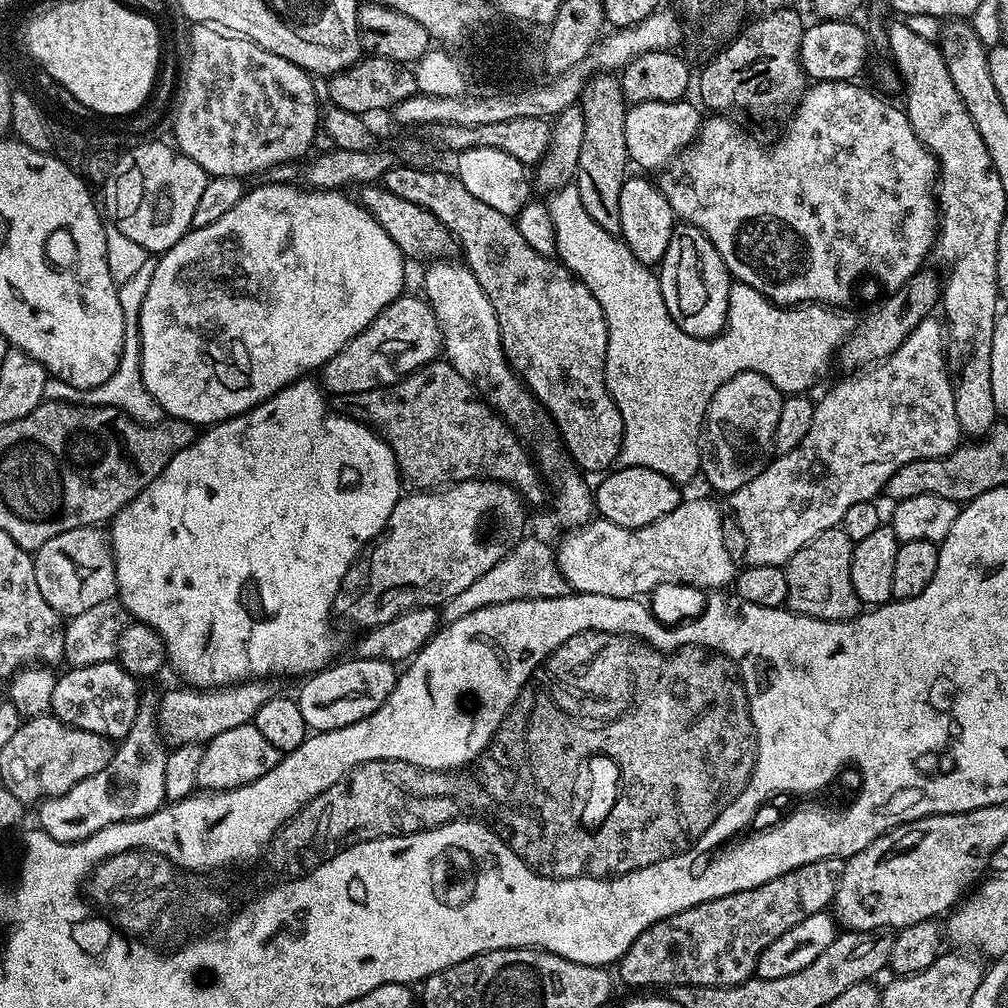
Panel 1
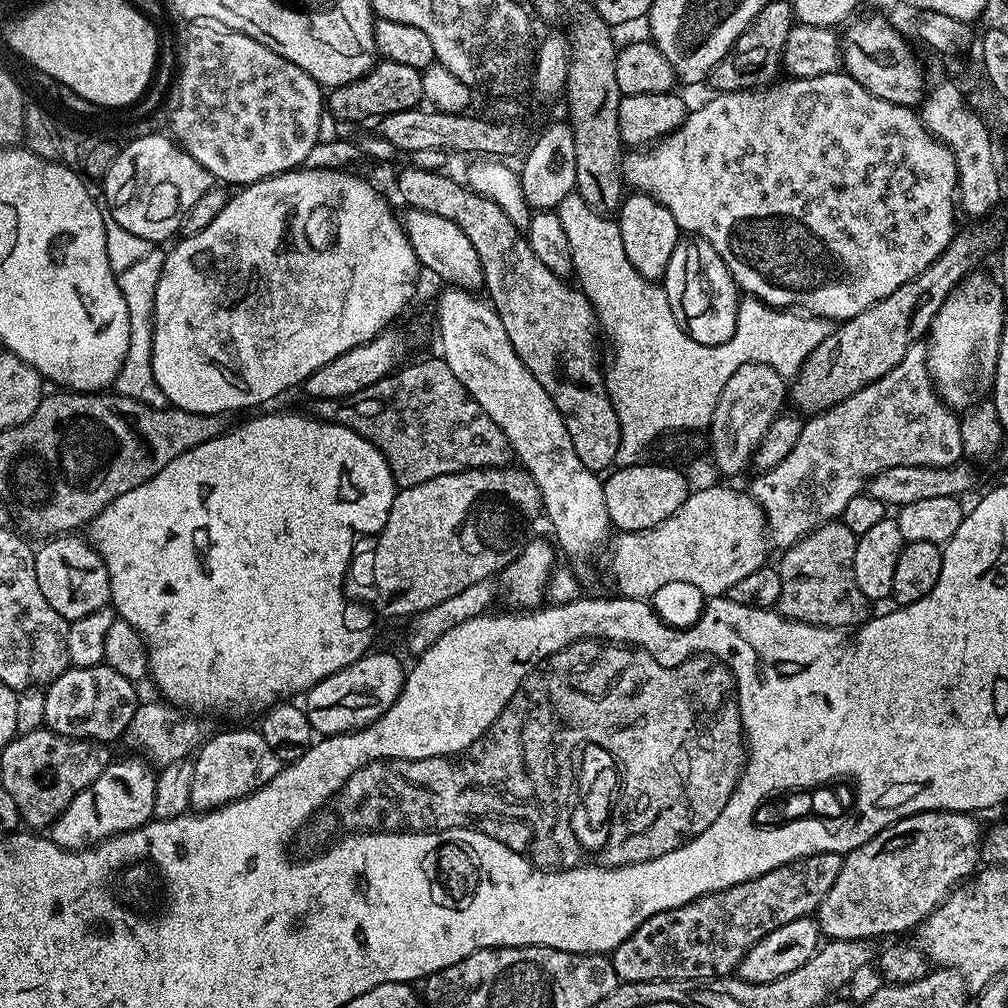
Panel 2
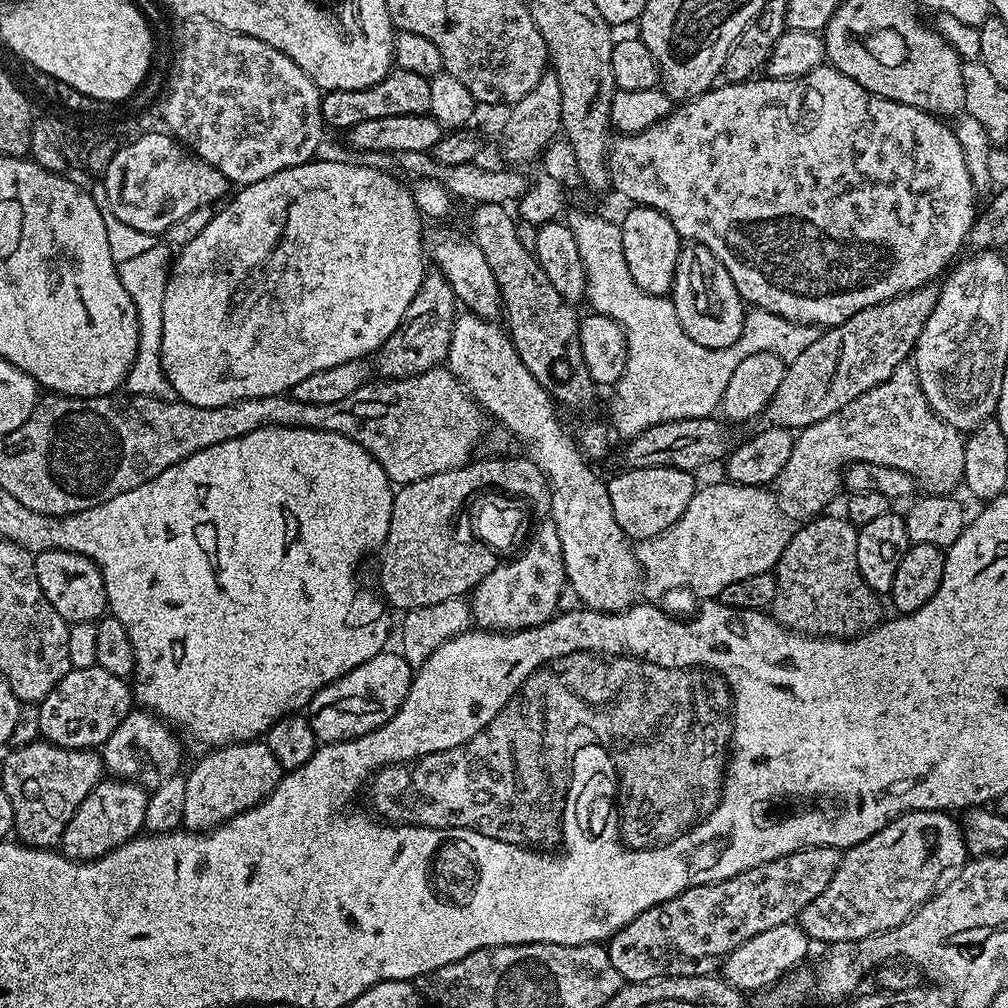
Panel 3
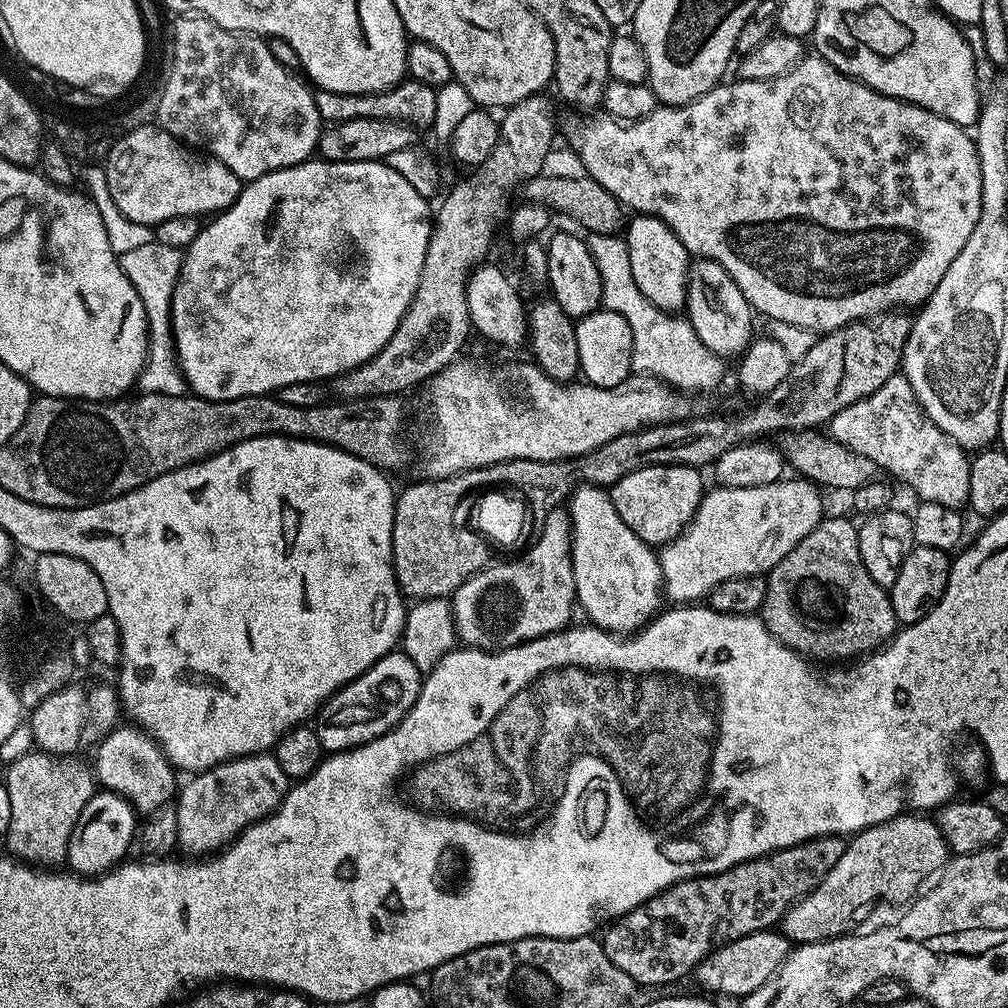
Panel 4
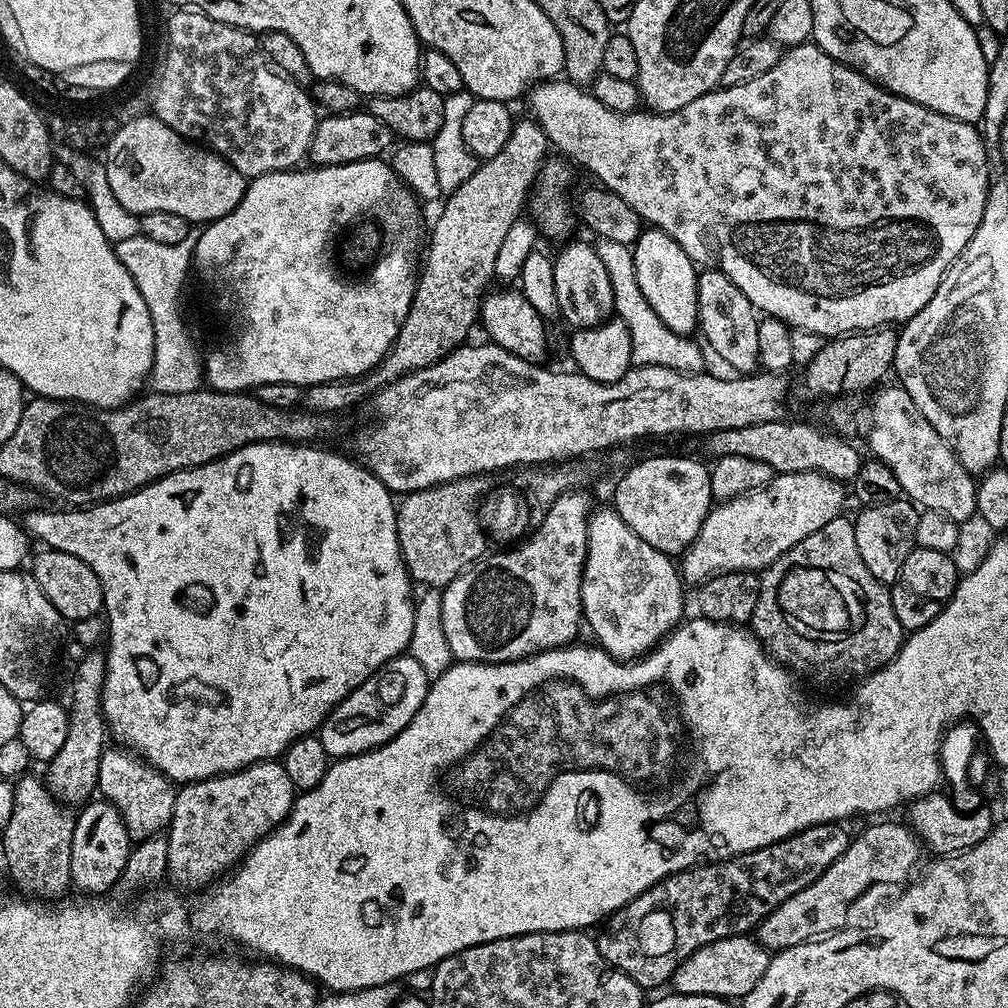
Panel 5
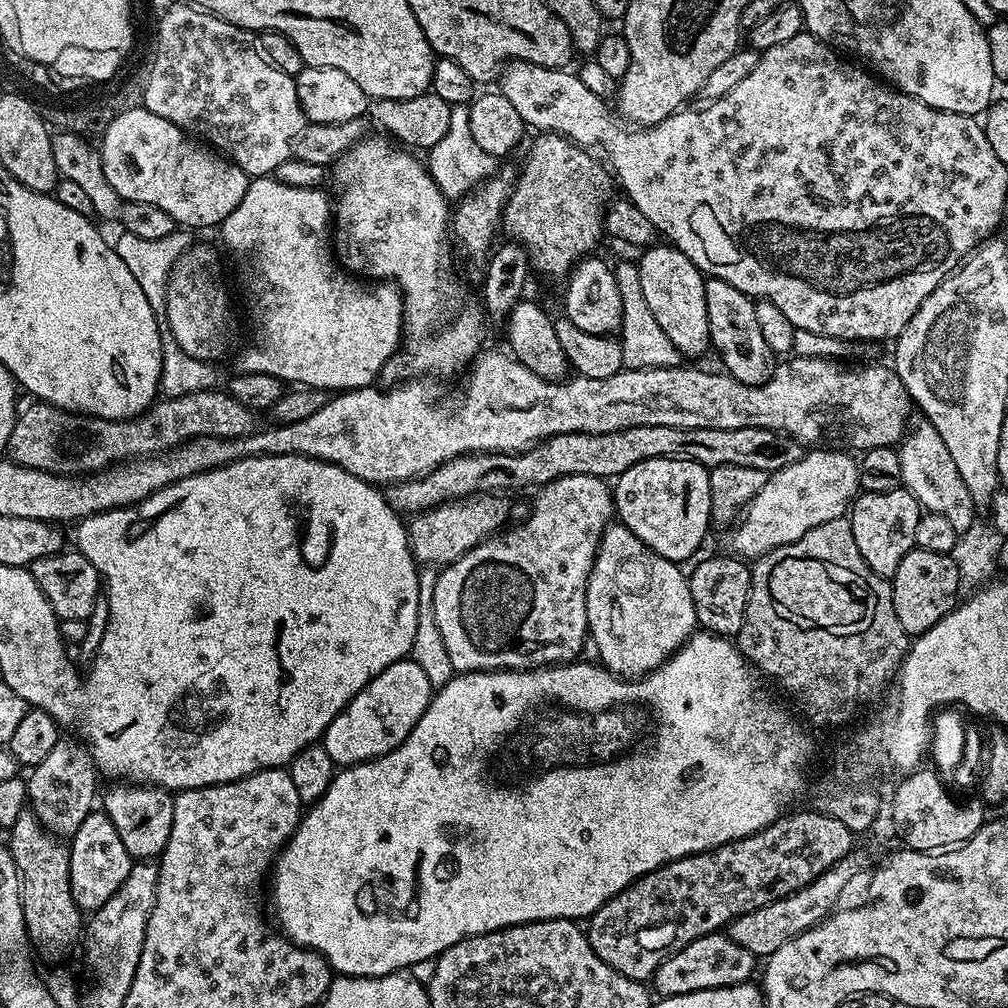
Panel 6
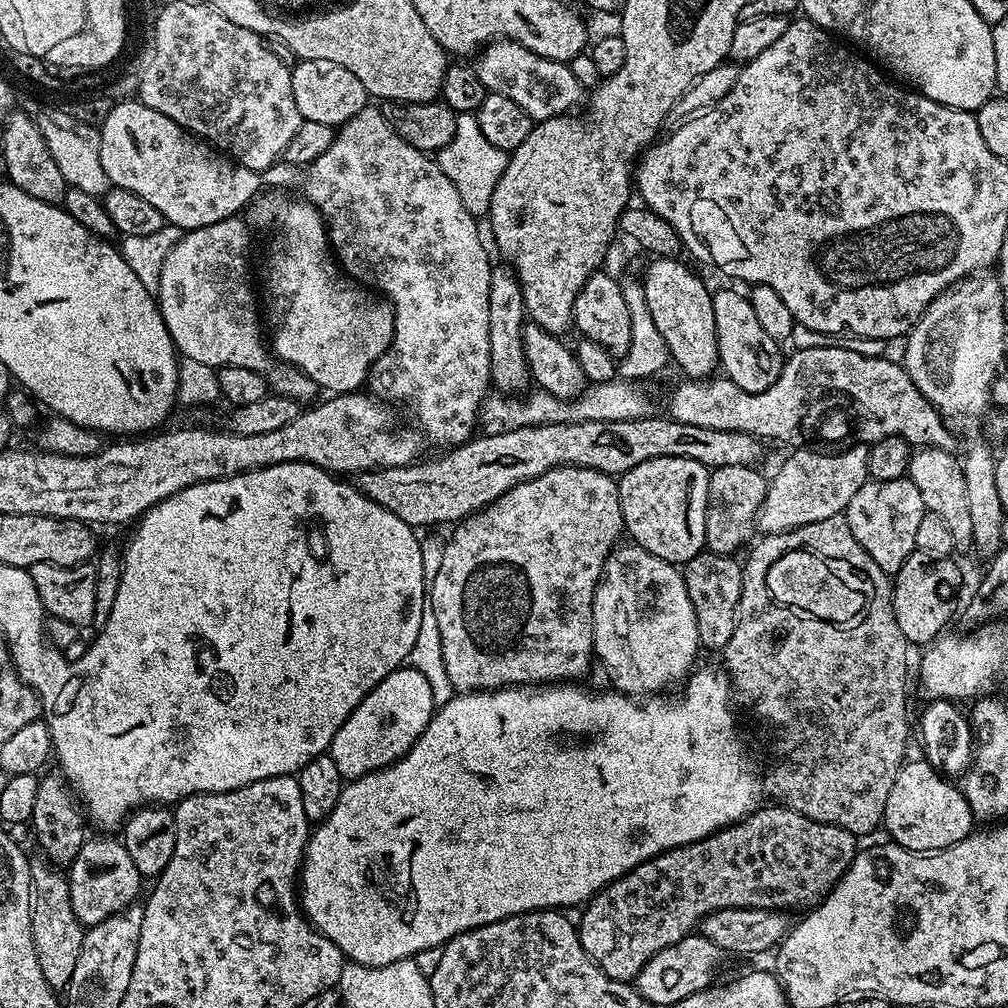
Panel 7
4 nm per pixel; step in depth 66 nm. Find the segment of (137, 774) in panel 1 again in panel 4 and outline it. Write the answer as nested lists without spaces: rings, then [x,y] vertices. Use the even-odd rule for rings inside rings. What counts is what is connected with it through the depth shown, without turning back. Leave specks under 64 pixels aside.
[[[97,790],[90,802],[82,806],[78,822],[74,822],[74,834],[70,834],[68,843],[67,867],[73,873],[89,878],[110,872],[129,855],[128,847],[132,840],[134,844],[137,836],[138,813],[132,804],[114,792]]]

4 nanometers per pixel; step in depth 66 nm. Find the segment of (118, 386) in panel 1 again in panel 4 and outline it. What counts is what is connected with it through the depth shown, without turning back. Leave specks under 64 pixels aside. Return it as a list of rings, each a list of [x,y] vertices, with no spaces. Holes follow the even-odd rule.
[[[155,242],[146,246],[126,250],[118,257],[130,286],[138,290],[142,310],[146,310],[148,327],[148,353],[144,369],[140,372],[138,388],[141,393],[162,394],[163,396],[182,396],[189,391],[180,365],[176,363],[176,343],[172,337],[172,295],[178,283],[178,274],[182,270],[184,252],[174,246],[162,246]]]

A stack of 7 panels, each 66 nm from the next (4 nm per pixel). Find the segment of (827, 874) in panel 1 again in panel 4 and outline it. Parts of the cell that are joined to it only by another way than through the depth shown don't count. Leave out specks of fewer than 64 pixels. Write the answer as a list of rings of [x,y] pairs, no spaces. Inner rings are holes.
[[[819,836],[713,876],[671,884],[665,892],[611,921],[602,936],[606,958],[637,985],[665,986],[687,972],[695,973],[700,963],[724,944],[779,925],[789,908],[826,878],[834,862],[842,858],[845,843],[842,836]]]

